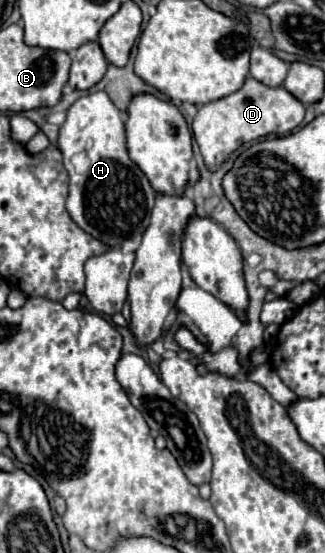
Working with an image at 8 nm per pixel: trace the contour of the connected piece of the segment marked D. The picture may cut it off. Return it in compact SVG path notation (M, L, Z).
M249 76L241 90L199 108L197 116L193 118L193 134L201 148L207 170L217 172L239 146L265 138L269 134L285 136L303 122L303 116L305 106L283 86L269 88Z

